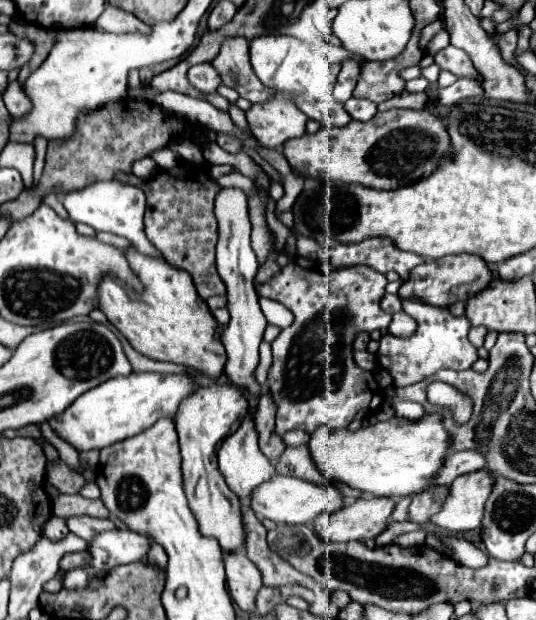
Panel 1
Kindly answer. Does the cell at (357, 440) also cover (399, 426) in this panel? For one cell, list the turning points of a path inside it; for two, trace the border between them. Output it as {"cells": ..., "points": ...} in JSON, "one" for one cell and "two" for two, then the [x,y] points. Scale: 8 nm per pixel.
{"cells":"one","points":[[380,434]]}

